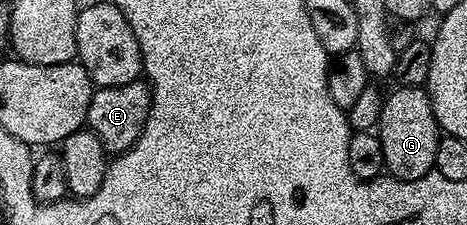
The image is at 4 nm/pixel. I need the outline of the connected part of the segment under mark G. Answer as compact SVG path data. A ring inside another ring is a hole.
M400 85L392 94L384 97L378 136L382 143L385 170L397 181L422 179L433 172L442 130L436 124L432 101L421 86Z

